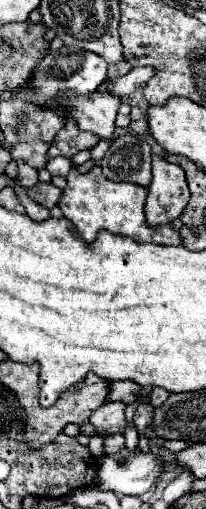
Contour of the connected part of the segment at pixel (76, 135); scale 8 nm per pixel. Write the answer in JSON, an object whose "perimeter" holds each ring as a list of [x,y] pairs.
{"perimeter":[[[66,114],[66,124],[54,138],[54,144],[48,150],[48,158],[56,158],[56,156],[72,158],[74,154],[78,154],[86,148],[94,148],[98,144],[98,140],[100,138],[96,134],[80,130],[72,114]]]}

